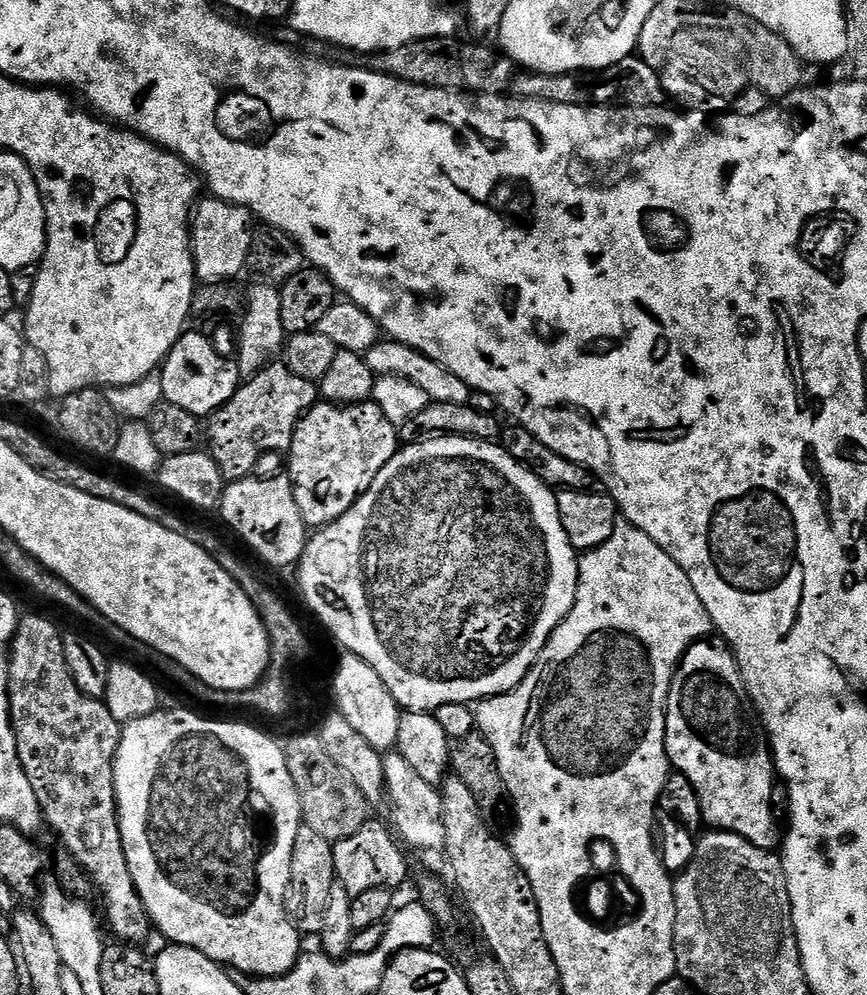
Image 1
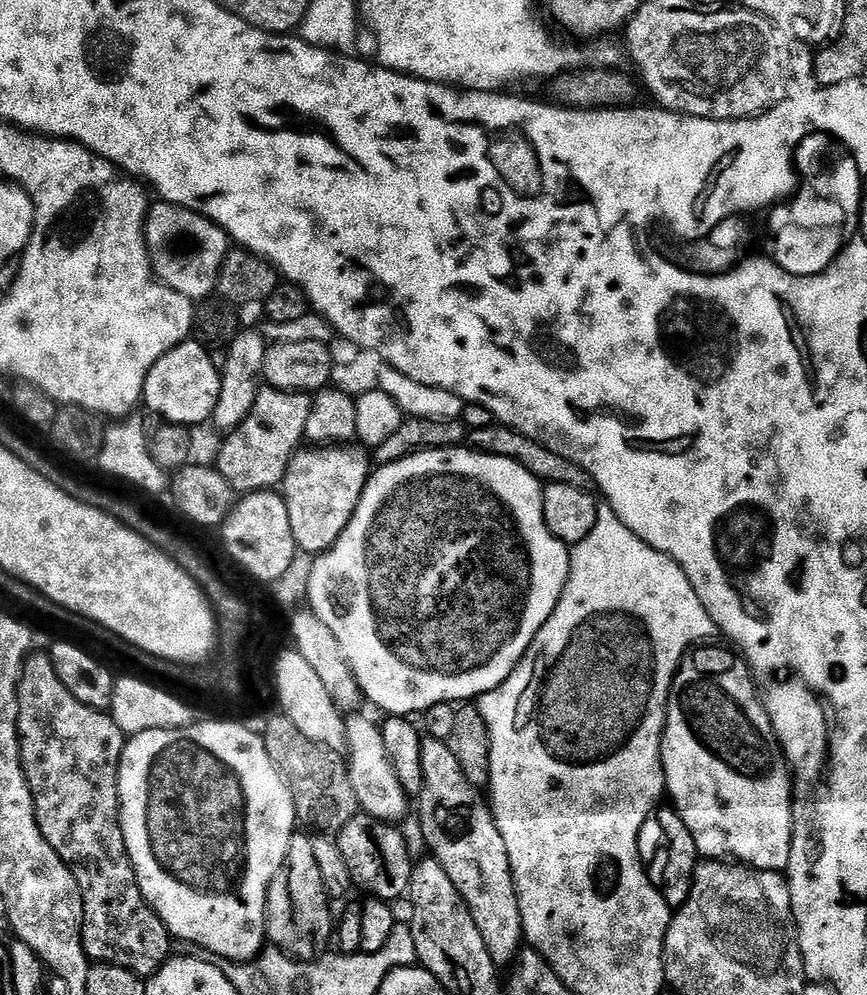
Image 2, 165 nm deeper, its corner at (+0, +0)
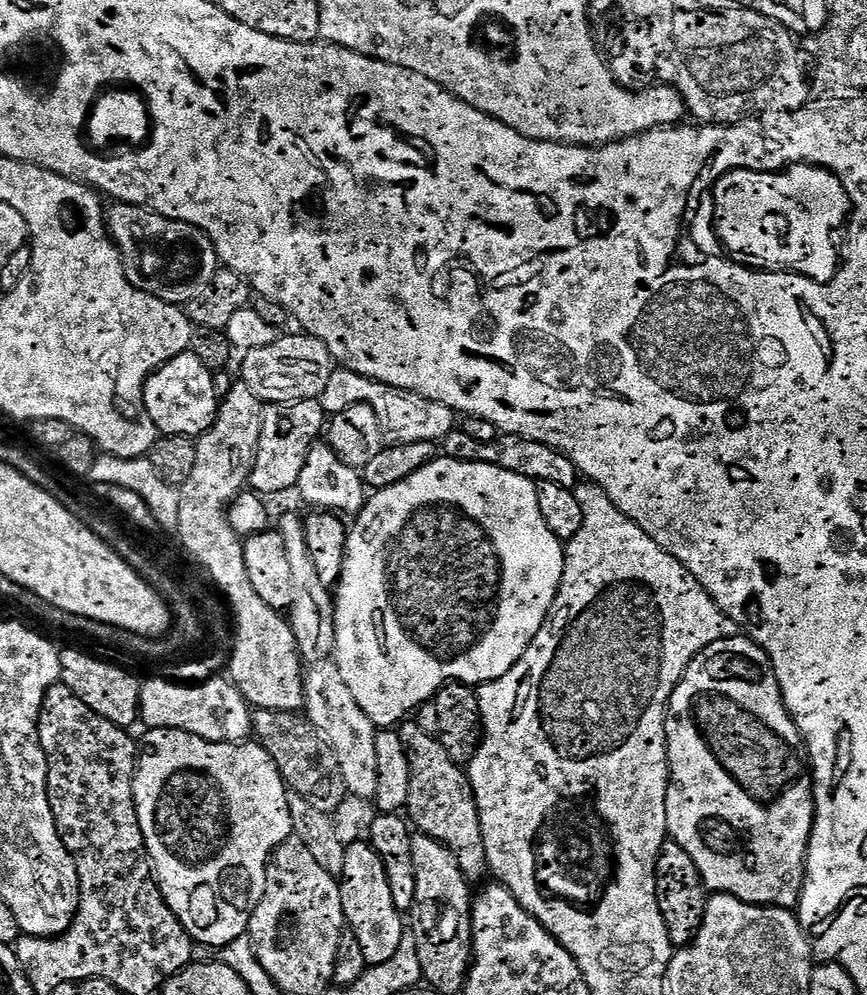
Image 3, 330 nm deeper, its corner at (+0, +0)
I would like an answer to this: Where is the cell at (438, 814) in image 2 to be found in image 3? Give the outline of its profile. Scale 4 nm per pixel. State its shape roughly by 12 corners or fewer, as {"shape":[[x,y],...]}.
{"shape":[[399,725],[406,816],[475,882],[489,871],[468,773],[433,733]]}

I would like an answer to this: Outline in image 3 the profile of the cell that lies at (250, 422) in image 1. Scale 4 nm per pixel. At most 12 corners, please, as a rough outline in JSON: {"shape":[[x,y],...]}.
{"shape":[[319,399],[264,404],[251,491],[300,482],[321,439]]}

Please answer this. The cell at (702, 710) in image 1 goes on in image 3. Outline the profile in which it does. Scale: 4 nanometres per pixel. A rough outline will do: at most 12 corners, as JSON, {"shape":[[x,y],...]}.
{"shape":[[767,654],[668,700],[666,822],[705,889],[795,909],[814,781]]}

